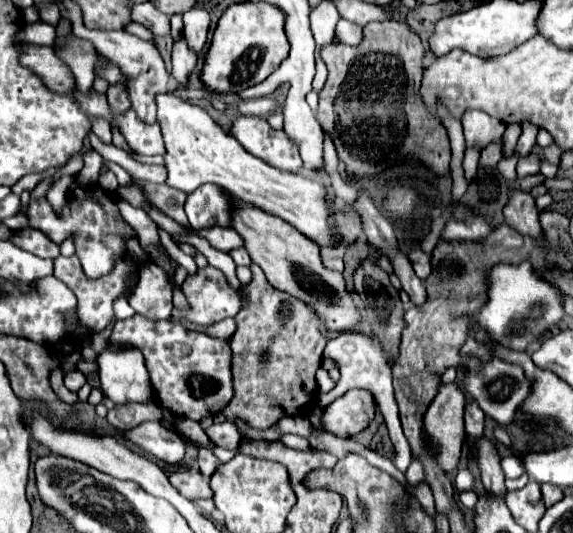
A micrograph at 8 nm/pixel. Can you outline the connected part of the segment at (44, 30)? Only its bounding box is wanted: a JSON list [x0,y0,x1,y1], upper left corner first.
[17,21,55,45]

